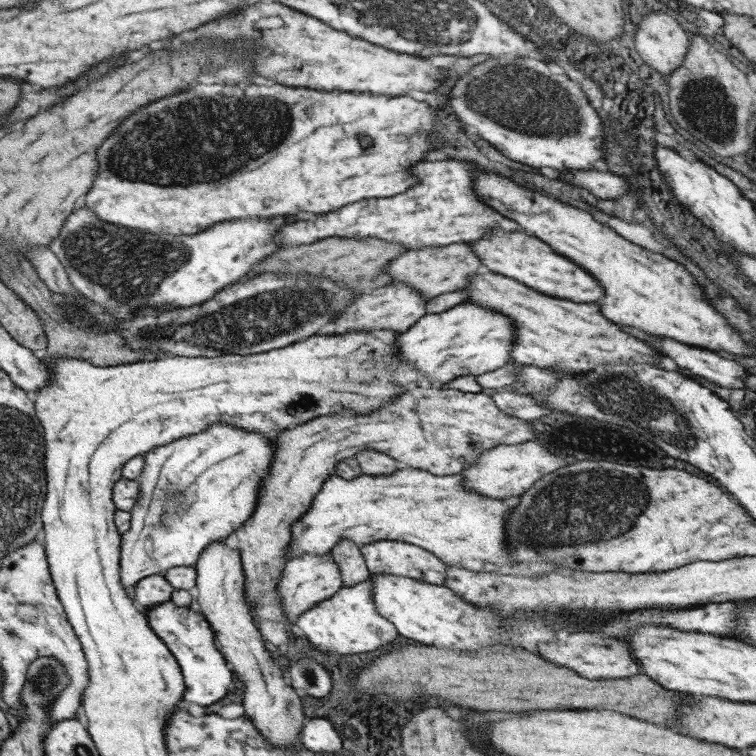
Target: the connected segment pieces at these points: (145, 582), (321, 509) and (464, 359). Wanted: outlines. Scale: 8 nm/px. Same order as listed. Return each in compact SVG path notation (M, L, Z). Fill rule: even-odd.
M164 573L153 574L138 581L131 590L131 597L143 610L171 600L174 588L164 578Z
M416 468L401 469L389 476L369 476L361 474L354 479L339 478L333 474L328 478L322 489L314 497L310 509L304 513L304 517L292 525L292 541L288 543L288 557L286 562L292 558L300 558L304 554L312 556L326 556L340 540L348 538L358 544L361 548L365 543L380 541L381 539L396 539L400 542L409 542L420 546L424 550L435 554L446 565L457 566L474 571L486 571L489 573L500 573L502 575L518 575L522 577L542 577L550 573L564 573L567 575L572 571L570 568L554 568L556 564L546 562L540 558L529 564L516 564L512 558L512 552L508 544L508 515L510 509L518 505L518 497L507 499L488 498L484 494L476 494L472 490L463 488L463 477L461 474L443 476L430 474Z
M474 302L459 303L441 313L428 313L410 329L396 337L397 358L419 371L416 387L432 385L439 387L461 376L478 377L506 365L509 351L516 337L514 322L498 312L492 312Z

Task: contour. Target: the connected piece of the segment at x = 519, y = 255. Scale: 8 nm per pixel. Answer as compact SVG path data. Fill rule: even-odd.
M498 227L488 231L486 237L479 241L468 241L467 244L470 244L482 265L493 273L513 278L546 296L580 304L594 303L604 297L600 282L588 274L588 270L580 268L576 262L564 258L564 255L525 231L507 231Z

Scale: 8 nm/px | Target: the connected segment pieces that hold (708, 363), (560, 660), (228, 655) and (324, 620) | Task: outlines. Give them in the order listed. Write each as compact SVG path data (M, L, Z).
M623 326L623 330L636 335L640 338L641 342L655 349L662 357L666 356L671 358L676 365L678 365L678 370L688 373L691 377L707 379L708 381L716 382L719 386L724 388L740 388L744 390L745 386L747 386L747 380L752 376L752 374L748 374L744 368L739 366L736 362L726 360L726 358L720 358L720 356L717 356L714 352L684 345L672 338L659 337L650 333L645 333L644 331L634 330L631 326Z
M572 633L558 637L548 643L540 643L538 652L546 662L556 666L564 666L580 674L588 680L608 680L634 676L640 673L640 666L634 658L632 648L622 643L621 640L611 640L598 633Z
M226 540L222 542L212 542L204 548L195 566L197 569L196 588L198 588L198 604L200 610L206 617L205 620L215 631L215 638L218 642L223 658L228 662L232 672L236 674L239 682L243 686L244 697L242 705L248 719L256 725L256 729L266 737L276 747L284 749L298 749L300 742L300 729L308 719L302 710L302 694L292 684L288 682L285 672L276 666L274 659L270 656L270 651L264 646L264 636L259 631L259 626L253 622L247 600L245 598L245 572L242 568L241 553L239 549L231 549L226 545Z
M364 578L356 586L342 587L328 600L318 602L310 610L304 610L296 622L296 629L320 652L330 656L344 656L372 652L383 644L388 644L400 635L396 626L378 614L372 600L372 578Z

